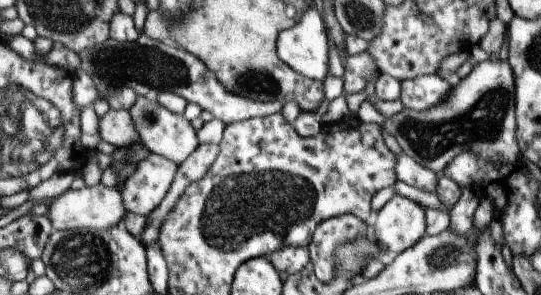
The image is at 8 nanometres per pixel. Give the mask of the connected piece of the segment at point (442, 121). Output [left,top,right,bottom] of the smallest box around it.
[380,61,521,173]

